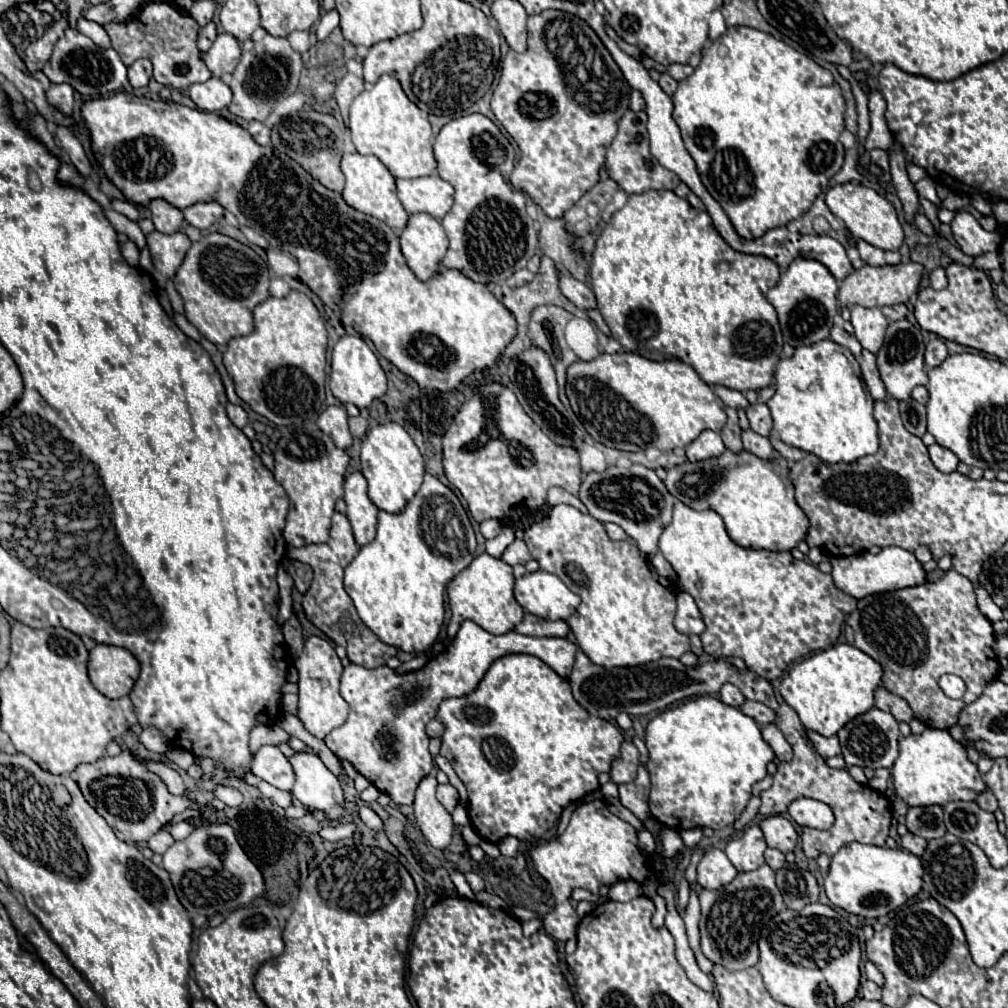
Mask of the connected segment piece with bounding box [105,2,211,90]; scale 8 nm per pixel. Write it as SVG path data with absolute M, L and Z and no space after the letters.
M147 2L141 6L139 14L131 22L107 24L105 30L125 66L131 66L137 58L149 58L153 62L155 80L163 86L183 90L195 82L207 82L211 78L209 68L201 60L201 52L195 50L195 40L199 32L197 22L187 12L181 12L169 2L151 2L151 6Z

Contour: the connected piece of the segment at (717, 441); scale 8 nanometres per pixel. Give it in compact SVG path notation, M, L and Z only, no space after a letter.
M703 430L689 446L687 446L687 458L689 462L701 462L707 458L717 458L725 452L725 444L721 436L713 430Z

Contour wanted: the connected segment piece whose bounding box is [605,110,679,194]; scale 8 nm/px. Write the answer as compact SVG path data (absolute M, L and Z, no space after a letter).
M627 110L619 122L619 134L615 136L615 142L611 142L611 146L607 148L605 170L609 178L615 180L619 188L625 190L627 194L641 194L647 190L673 190L679 184L679 178L675 178L675 174L671 174L669 170L663 170L663 166L659 166L659 162L655 162L655 158L651 156L645 124L647 124L645 112L635 114Z

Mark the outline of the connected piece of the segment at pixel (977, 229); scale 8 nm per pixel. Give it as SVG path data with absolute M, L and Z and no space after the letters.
M957 212L955 220L951 222L951 230L959 248L971 258L987 254L989 248L999 248L997 244L1001 242L999 232L983 230L979 222L967 212Z

